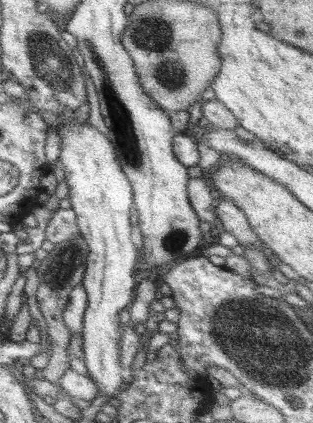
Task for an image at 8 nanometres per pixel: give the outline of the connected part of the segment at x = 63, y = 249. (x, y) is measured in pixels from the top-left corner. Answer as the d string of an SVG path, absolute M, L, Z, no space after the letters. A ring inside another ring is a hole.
M80 235L70 241L57 243L54 249L48 252L47 257L41 261L40 266L36 269L40 281L36 295L42 315L48 326L47 333L52 348L52 357L50 357L48 366L42 369L43 376L41 379L46 379L46 381L50 381L50 383L54 383L58 387L61 387L59 384L60 378L64 375L64 372L70 368L70 357L68 357L66 349L68 345L70 345L71 333L68 327L66 327L63 311L65 305L68 303L70 291L74 289L75 285L80 284L82 281L87 268L88 254L89 249L87 243Z

